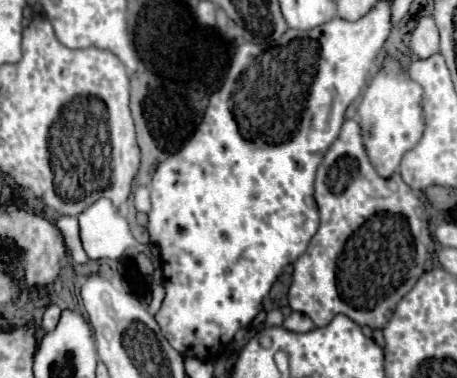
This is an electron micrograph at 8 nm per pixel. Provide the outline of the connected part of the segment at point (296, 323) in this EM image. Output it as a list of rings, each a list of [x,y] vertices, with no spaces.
[[[292,312],[292,314],[284,320],[282,326],[284,326],[286,330],[290,330],[290,332],[308,332],[308,330],[314,328],[312,320],[310,320],[306,314],[300,314],[300,312]]]

